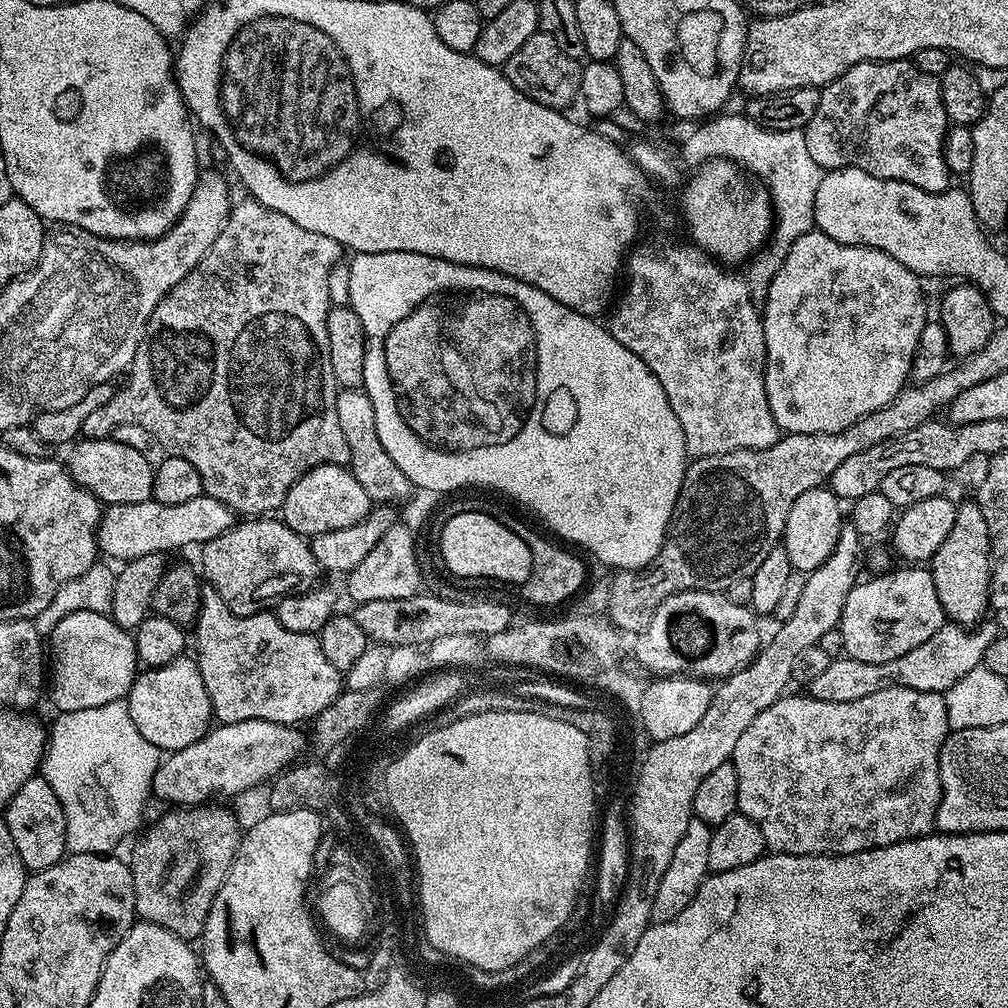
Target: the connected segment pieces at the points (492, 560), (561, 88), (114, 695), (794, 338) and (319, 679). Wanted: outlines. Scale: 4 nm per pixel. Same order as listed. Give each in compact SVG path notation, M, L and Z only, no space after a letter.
M456 510L456 520L452 520L452 524L448 524L448 528L441 528L438 531L440 538L440 558L442 564L452 564L452 568L456 568L456 578L466 578L469 576L472 580L501 580L504 584L516 584L522 586L530 578L530 570L532 569L533 556L530 554L530 546L526 546L526 542L522 542L522 538L518 538L515 527L503 524L496 516L491 516L488 512L466 512L466 510Z
M536 31L502 66L502 71L515 88L522 90L534 102L542 102L542 106L550 106L561 110L567 109L567 104L577 103L580 94L582 74L581 61L570 58L550 34Z
M66 614L54 626L50 652L56 655L56 669L50 672L50 692L52 688L57 713L90 710L94 706L106 706L106 702L124 700L138 675L133 633L118 626L108 614Z
M819 230L803 232L796 239L794 246L786 254L782 266L774 274L770 282L769 293L762 309L764 321L764 341L766 342L766 358L764 359L764 381L766 382L766 402L770 402L770 414L774 414L774 422L784 434L834 434L846 430L858 418L870 414L879 408L885 408L894 397L905 388L912 375L912 359L914 350L918 350L918 334L922 334L922 326L930 318L930 312L924 309L924 300L920 297L921 277L911 272L902 262L890 258L882 250L850 246L842 242L834 242L826 233Z
M204 586L194 631L194 659L210 694L212 715L220 724L265 720L300 726L322 714L341 694L342 673L322 654L319 635L286 630L275 611L239 616L222 602L218 590Z

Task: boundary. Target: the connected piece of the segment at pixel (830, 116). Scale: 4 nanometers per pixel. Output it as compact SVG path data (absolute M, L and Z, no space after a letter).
M911 59L906 60L867 60L858 66L850 66L846 74L842 74L834 82L825 84L820 89L818 98L818 110L814 110L814 118L802 129L806 138L806 150L810 150L810 158L818 162L821 170L831 170L834 168L857 168L866 170L866 174L874 174L874 178L886 178L887 180L901 180L910 182L910 186L918 186L927 192L937 194L948 191L950 181L948 181L948 160L944 157L944 135L950 129L950 121L946 114L946 106L942 106L942 90L939 79L923 72Z

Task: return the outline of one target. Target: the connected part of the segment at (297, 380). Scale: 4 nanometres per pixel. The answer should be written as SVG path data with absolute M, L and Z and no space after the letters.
M244 198L241 204L239 201L232 211L229 212L228 221L224 223L224 229L218 234L214 246L210 246L210 250L198 262L198 266L194 266L194 270L190 270L190 274L186 274L186 278L178 286L172 288L171 292L164 296L162 302L156 307L154 314L148 320L142 342L134 354L130 367L127 369L126 377L128 376L128 381L121 388L117 387L113 391L110 402L106 402L106 406L98 406L98 410L94 410L94 414L86 417L83 435L89 440L106 440L111 437L114 429L123 424L143 426L144 429L150 430L150 434L154 434L154 438L158 438L158 442L162 442L167 455L186 458L186 462L190 462L190 466L194 466L194 470L198 470L198 474L202 478L205 496L218 498L218 502L230 506L233 512L244 518L260 518L265 514L275 513L272 512L275 508L276 511L283 509L286 494L290 494L290 486L294 486L294 482L298 482L298 478L306 475L311 468L317 468L320 464L347 465L350 458L350 446L346 446L346 437L342 434L342 426L338 426L338 410L336 409L338 385L334 378L334 369L330 367L330 338L326 338L328 309L333 307L334 304L334 300L332 300L332 267L339 262L340 252L342 253L342 245L334 242L334 238L326 238L326 234L314 234L314 230L302 230L302 226L298 226L298 222L290 222L290 218L286 218L286 214L278 214L278 210L270 210L266 206L259 204L257 200Z

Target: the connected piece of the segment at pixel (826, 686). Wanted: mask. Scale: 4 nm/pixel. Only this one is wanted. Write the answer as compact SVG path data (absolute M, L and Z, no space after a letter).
M988 618L975 626L945 622L922 646L914 646L910 654L902 658L893 658L891 662L858 662L847 658L832 658L818 678L806 684L807 695L822 702L858 702L866 694L874 694L887 688L909 688L927 692L948 692L958 678L966 678L970 670L981 667L986 654L986 646L994 642L998 634L995 619Z

